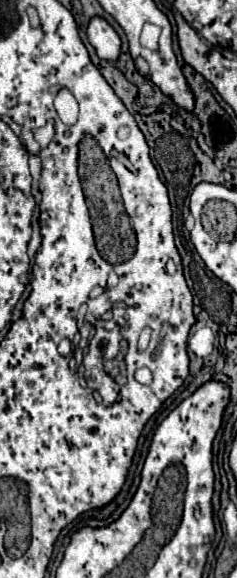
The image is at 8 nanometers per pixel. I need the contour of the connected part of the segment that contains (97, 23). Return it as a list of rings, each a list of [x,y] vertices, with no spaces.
[[[92,17],[88,23],[88,41],[100,59],[116,61],[120,55],[120,37],[112,25],[102,17]]]

